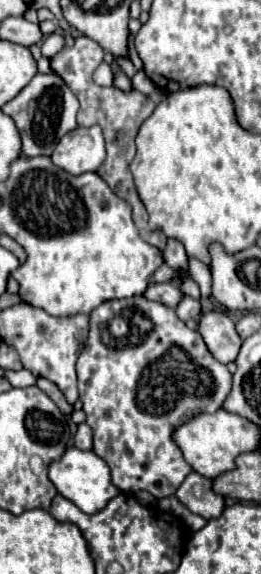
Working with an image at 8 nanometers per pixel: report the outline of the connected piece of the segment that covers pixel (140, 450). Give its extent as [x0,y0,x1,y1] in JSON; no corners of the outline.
[77,297,231,499]

